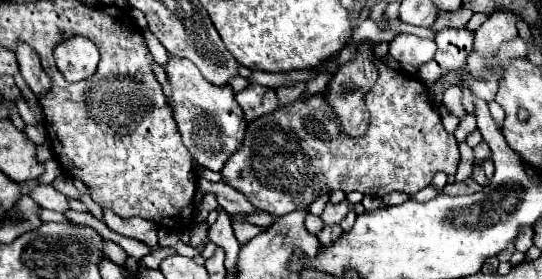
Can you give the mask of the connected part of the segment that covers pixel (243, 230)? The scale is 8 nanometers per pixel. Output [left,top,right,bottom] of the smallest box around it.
[230,217,266,245]

